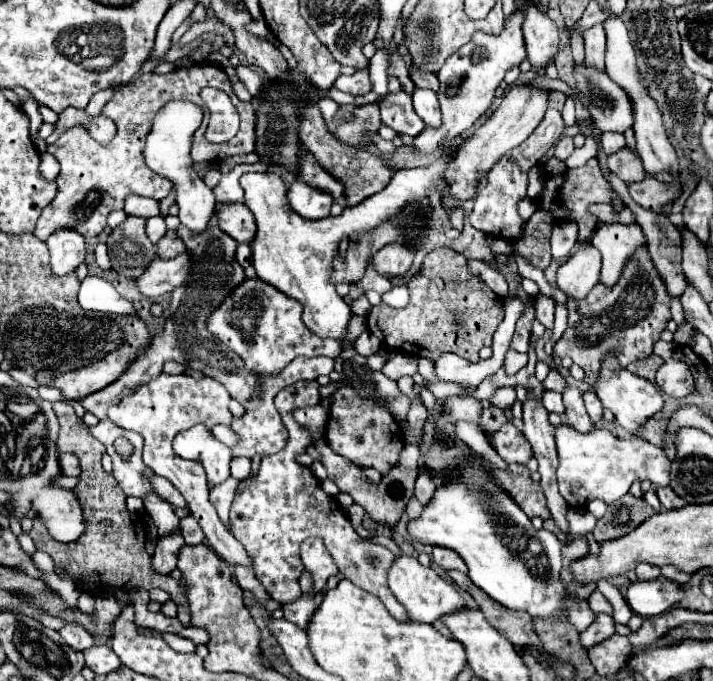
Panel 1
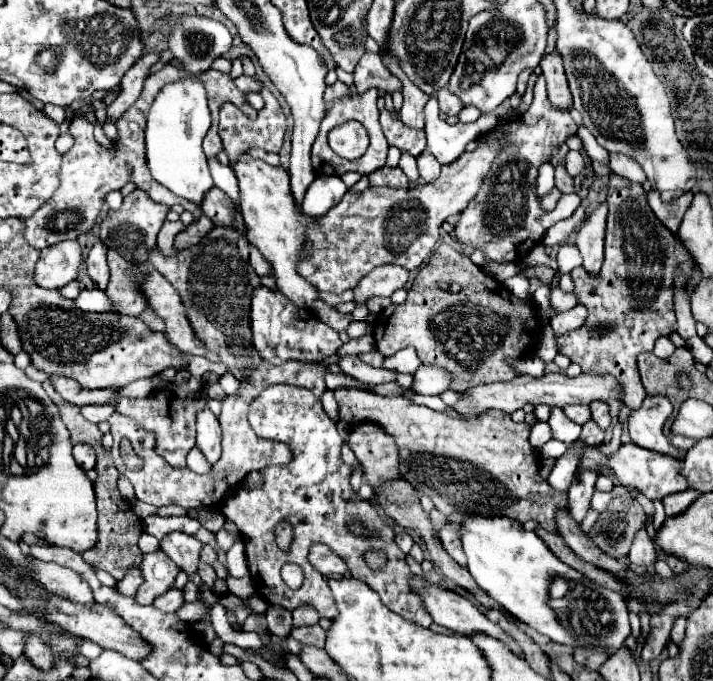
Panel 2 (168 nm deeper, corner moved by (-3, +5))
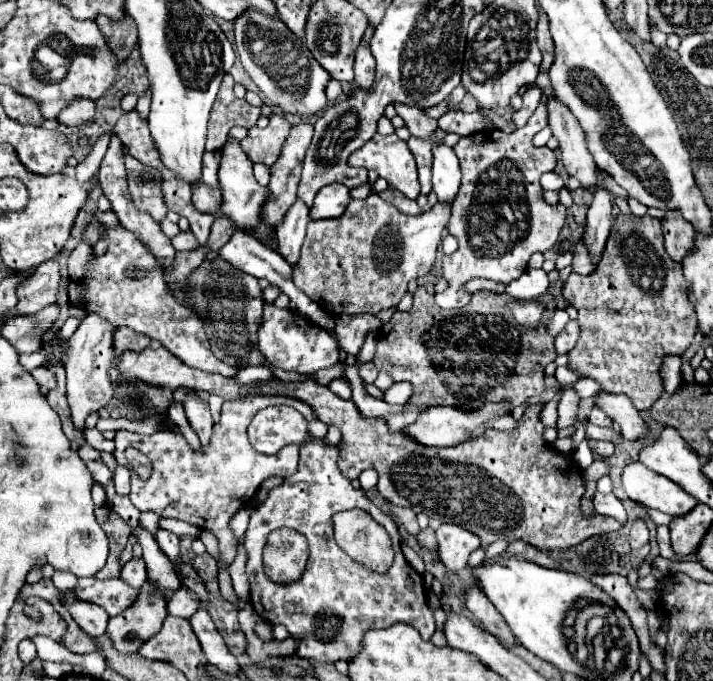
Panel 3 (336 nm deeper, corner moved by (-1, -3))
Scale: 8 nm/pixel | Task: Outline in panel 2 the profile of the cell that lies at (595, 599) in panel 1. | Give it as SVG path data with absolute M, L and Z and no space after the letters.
M667 605L661 613L653 615L653 617L651 617L651 631L649 631L647 641L645 641L645 645L643 645L641 657L643 657L645 661L655 659L655 657L661 653L661 649L667 645L669 633L671 633L671 629L673 629L675 621L677 621L679 617L687 617L694 609L693 605Z

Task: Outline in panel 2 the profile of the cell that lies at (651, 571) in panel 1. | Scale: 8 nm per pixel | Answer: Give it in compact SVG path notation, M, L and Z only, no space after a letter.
M639 531L631 549L629 549L629 559L633 565L639 565L639 567L645 567L645 569L651 569L657 561L657 555L655 555L655 547L651 545L649 541L649 535L647 531Z

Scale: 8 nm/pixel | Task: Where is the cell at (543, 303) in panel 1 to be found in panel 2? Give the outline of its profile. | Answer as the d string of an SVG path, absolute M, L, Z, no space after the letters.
M575 305L573 309L559 311L555 317L551 317L549 325L557 335L561 335L561 333L567 333L567 331L581 327L585 321L585 313L587 313L587 309L583 305Z

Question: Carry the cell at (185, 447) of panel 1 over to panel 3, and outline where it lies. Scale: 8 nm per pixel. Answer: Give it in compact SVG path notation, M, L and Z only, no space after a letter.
M189 393L185 395L185 399L181 401L185 407L185 415L191 423L191 427L195 429L195 433L201 439L201 445L207 445L207 441L211 439L211 429L213 429L213 421L211 421L211 411L209 405L205 401L201 401L197 395Z

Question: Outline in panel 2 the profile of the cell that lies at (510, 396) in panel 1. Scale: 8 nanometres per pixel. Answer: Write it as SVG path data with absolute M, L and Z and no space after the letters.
M549 373L543 377L531 377L531 375L517 375L515 379L507 383L491 383L491 385L479 385L469 391L465 391L465 397L455 405L459 413L465 417L479 415L485 409L501 409L505 413L513 413L517 409L523 409L525 405L569 405L569 403L579 403L579 405L589 405L591 401L607 401L611 407L611 415L615 417L621 407L621 389L617 389L617 381L613 377L589 377L589 375L579 375L575 379L567 377L565 373Z

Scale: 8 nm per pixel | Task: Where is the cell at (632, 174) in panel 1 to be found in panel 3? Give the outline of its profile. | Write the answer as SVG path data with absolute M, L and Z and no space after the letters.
M619 215L595 273L571 273L565 281L563 295L579 311L577 321L581 325L579 341L569 353L569 367L579 371L583 377L603 383L609 393L627 395L637 410L648 410L663 395L659 375L663 357L683 357L693 343L693 325L697 325L695 311L687 305L687 293L683 293L683 269L667 257L663 247L661 223L653 217L639 219L635 215Z

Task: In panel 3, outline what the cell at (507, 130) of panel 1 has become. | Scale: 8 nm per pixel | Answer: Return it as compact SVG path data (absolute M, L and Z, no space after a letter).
M371 193L367 199L351 201L347 211L339 219L309 221L307 237L301 249L301 259L299 265L295 265L293 269L293 283L331 317L339 317L341 313L377 315L383 309L397 307L397 303L407 291L407 283L411 279L423 277L433 267L437 247L447 227L447 219L451 217L449 211L451 209L443 209L443 205L437 203L431 211L419 217L407 217L375 193Z

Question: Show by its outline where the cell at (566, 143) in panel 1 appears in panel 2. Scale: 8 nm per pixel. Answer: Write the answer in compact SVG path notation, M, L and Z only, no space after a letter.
M559 163L555 167L555 185L561 193L573 193L575 187L573 187L573 177L569 177L569 173L565 171L565 165Z

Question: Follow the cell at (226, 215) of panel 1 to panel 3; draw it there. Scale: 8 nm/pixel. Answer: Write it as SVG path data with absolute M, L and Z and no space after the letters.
M195 183L193 187L193 205L195 209L201 209L201 213L217 213L219 211L219 201L221 193L215 187L209 187L205 183Z

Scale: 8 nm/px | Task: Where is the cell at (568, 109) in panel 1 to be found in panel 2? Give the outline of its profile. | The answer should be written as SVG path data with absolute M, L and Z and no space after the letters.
M581 125L581 127L579 127L577 135L581 137L581 141L583 141L583 145L585 145L585 151L587 151L587 155L589 155L591 159L597 159L597 161L601 161L601 163L607 163L607 165L609 165L609 153L607 153L605 149L601 149L601 145L595 141L593 133L591 133L585 125Z

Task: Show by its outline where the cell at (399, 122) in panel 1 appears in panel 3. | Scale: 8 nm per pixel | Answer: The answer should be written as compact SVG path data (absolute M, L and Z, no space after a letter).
M375 133L375 137L367 141L363 149L351 155L349 165L373 169L389 183L389 187L401 191L405 197L419 197L415 159L407 149L407 143L401 141L397 135L383 137Z

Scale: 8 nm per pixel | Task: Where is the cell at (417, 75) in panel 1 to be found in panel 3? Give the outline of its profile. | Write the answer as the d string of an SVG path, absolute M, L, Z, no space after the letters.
M451 111L443 119L439 119L439 129L445 133L455 133L459 137L467 137L471 133L483 131L485 129L485 117L475 111L475 113L459 113Z

